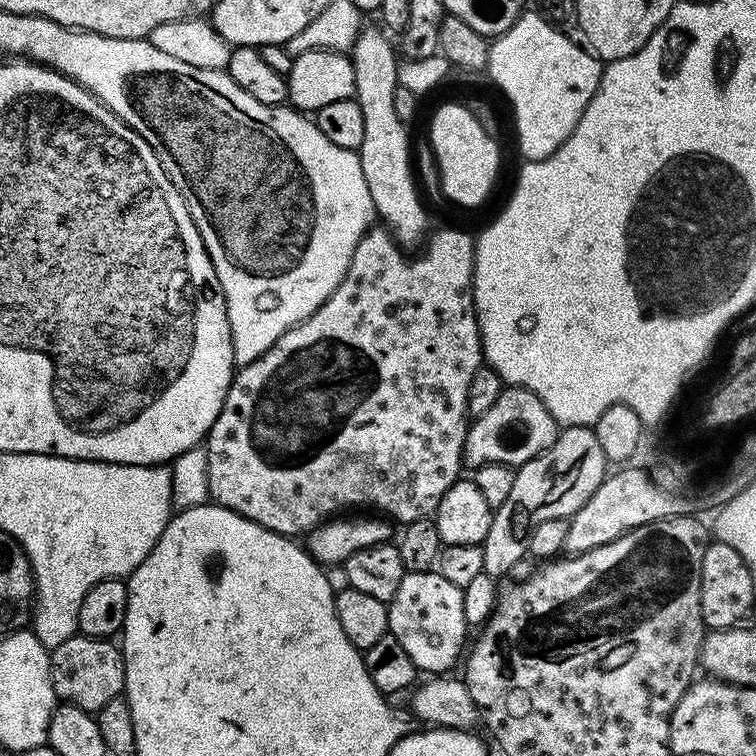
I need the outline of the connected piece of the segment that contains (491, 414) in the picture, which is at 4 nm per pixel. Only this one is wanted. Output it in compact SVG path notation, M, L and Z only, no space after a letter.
M508 386L505 387L502 394L498 394L498 402L494 402L494 406L490 406L490 410L486 410L486 414L475 417L471 421L468 437L464 443L464 462L472 470L478 469L484 464L519 466L530 462L530 458L542 454L542 450L546 450L556 441L557 435L557 422L550 414L550 410L546 410L546 406L542 406L542 398L538 398L538 394L525 388Z

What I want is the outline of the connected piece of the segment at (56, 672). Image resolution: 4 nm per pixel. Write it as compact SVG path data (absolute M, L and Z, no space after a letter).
M77 634L62 642L62 646L51 649L53 690L57 701L95 714L106 702L123 693L124 653L112 643L108 638Z

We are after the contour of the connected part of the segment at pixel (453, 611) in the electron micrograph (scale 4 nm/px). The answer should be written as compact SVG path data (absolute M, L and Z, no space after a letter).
M435 570L405 572L398 594L388 601L388 631L405 648L417 670L424 674L444 674L457 664L465 651L468 612L464 609L465 589L452 585Z

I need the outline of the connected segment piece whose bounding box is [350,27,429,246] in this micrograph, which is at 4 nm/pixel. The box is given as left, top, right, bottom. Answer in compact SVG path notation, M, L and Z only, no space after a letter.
M365 27L350 49L356 87L354 99L358 106L362 106L363 137L362 146L358 150L362 174L366 174L366 186L370 190L375 215L385 220L381 221L392 233L396 243L401 246L419 245L429 231L428 216L424 213L424 204L420 201L420 192L412 177L412 152L408 149L410 128L402 122L402 118L398 118L398 113L394 110L394 98L398 94L400 82L398 59L396 60L398 52L393 41L391 44L387 40L389 37L377 28Z

